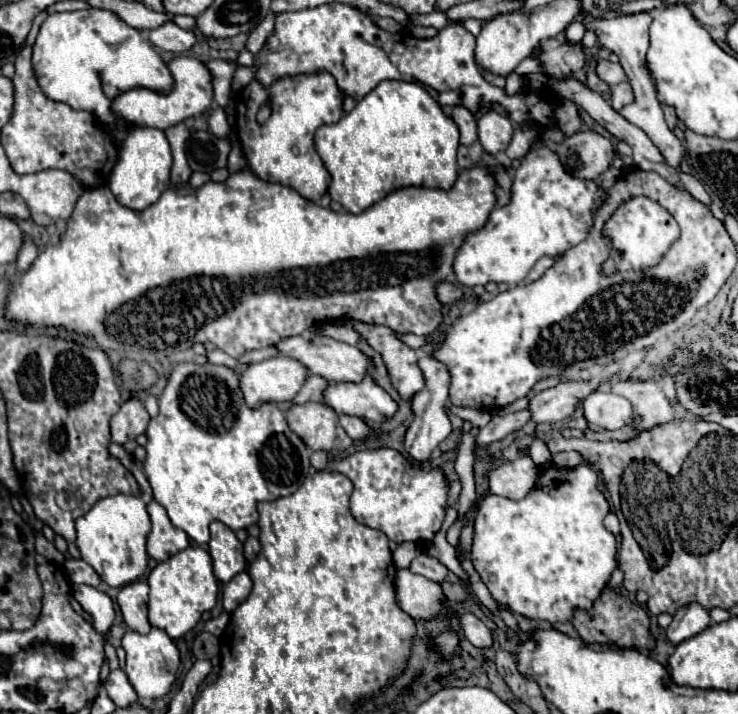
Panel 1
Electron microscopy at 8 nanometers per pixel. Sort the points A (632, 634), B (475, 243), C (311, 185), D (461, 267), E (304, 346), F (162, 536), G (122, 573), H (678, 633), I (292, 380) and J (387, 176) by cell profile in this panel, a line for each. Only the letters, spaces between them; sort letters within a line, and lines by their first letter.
A
B D
C
E
F
G
H
I
J

